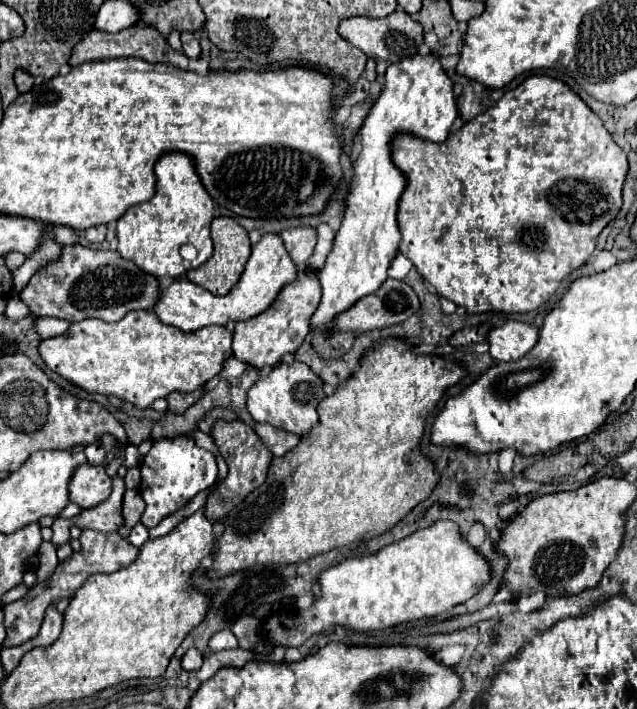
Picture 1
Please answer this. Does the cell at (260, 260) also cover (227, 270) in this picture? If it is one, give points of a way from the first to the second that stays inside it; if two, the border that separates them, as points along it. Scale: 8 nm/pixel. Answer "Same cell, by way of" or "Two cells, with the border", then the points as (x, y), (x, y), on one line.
Two cells, with the border (185, 277), (189, 281), (208, 289), (211, 293), (222, 296), (227, 295), (239, 282), (245, 270), (245, 265), (249, 260), (252, 246)

